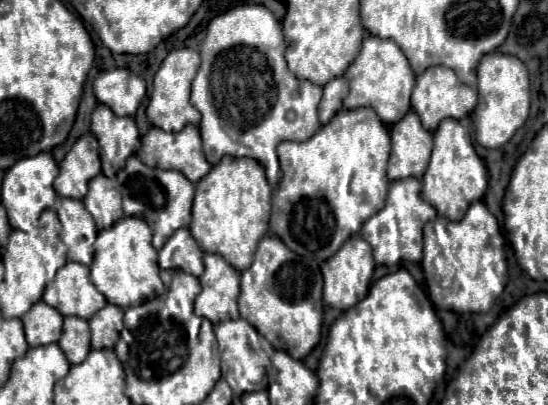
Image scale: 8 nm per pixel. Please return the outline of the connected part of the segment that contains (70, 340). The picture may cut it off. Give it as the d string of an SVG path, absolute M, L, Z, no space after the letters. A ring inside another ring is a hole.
M65 318L63 336L59 340L59 348L65 352L71 364L83 362L83 358L91 350L91 334L89 322L81 318Z

